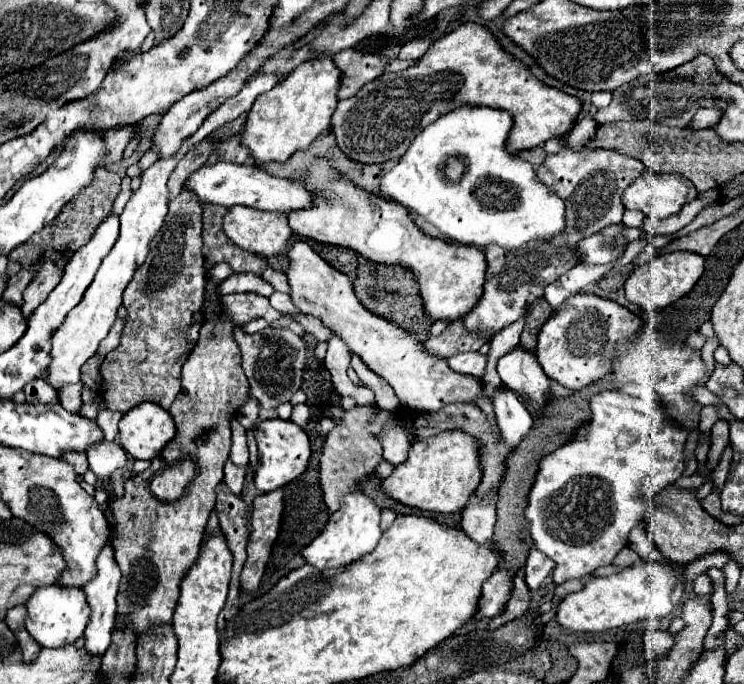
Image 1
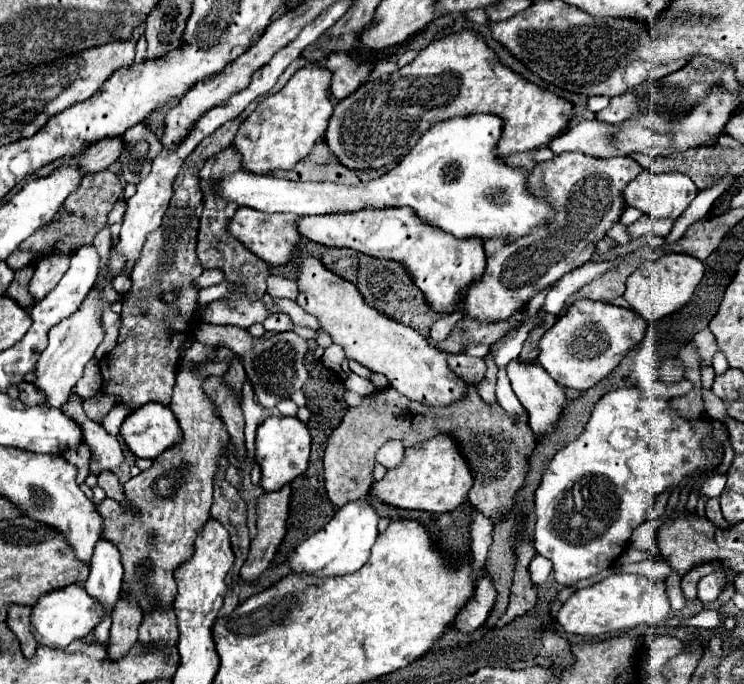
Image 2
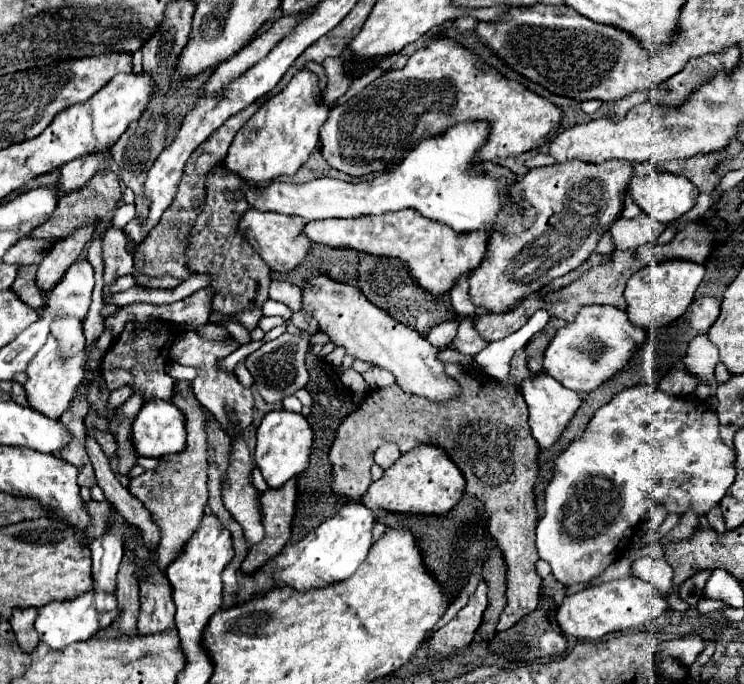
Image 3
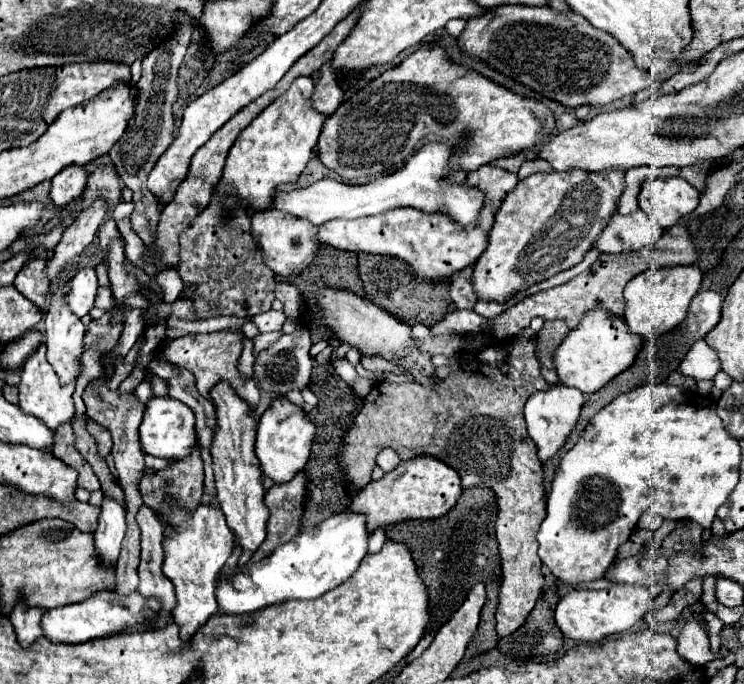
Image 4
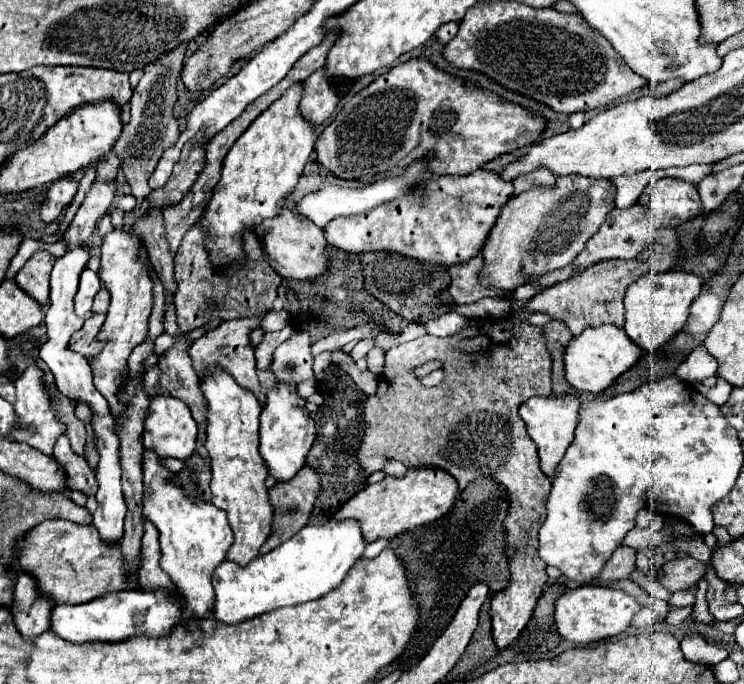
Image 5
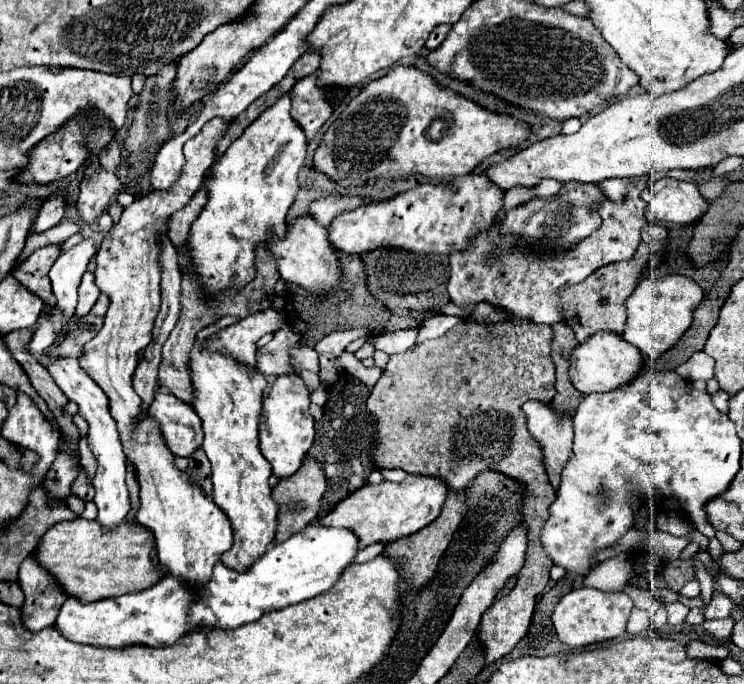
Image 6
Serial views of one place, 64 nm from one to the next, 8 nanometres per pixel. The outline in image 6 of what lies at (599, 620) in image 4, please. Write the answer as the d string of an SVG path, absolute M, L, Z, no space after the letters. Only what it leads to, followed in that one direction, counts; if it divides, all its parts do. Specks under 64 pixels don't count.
M580 588L572 590L554 606L552 624L556 636L562 644L570 648L582 648L590 644L598 644L604 640L618 638L626 632L628 616L632 612L632 600L624 592L602 592L596 588Z

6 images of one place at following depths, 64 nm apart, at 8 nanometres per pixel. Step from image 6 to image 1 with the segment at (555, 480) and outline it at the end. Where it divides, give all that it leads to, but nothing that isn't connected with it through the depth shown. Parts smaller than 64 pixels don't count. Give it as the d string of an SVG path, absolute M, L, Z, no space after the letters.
M518 346L498 360L498 374L534 418L544 414L550 400L550 378L544 374L534 354Z

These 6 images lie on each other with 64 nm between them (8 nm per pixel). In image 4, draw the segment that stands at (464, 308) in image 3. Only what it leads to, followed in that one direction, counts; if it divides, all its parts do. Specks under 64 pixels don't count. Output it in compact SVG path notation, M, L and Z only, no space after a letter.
M474 264L468 268L462 268L460 272L454 272L450 278L450 296L458 310L472 310L478 300L472 288L472 268Z

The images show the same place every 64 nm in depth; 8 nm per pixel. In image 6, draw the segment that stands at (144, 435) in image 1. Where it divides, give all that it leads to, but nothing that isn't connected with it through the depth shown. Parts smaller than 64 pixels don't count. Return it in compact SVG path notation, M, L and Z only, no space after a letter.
M156 394L148 412L160 422L166 446L174 456L188 458L202 446L202 426L192 404L174 394Z

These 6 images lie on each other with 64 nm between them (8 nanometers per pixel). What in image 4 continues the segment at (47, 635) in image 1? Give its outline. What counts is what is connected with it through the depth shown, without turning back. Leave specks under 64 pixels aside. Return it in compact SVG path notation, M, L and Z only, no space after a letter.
M104 590L104 592L96 592L96 596L80 604L68 604L68 606L58 606L48 610L42 618L42 630L44 636L52 642L82 644L88 640L122 634L130 628L146 628L146 624L152 624L158 618L160 608L162 604L156 598L144 598L138 592L120 596L114 590Z

